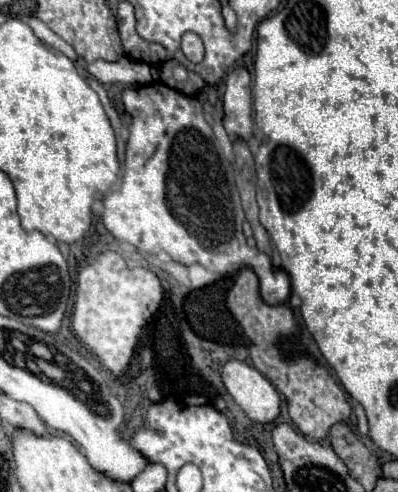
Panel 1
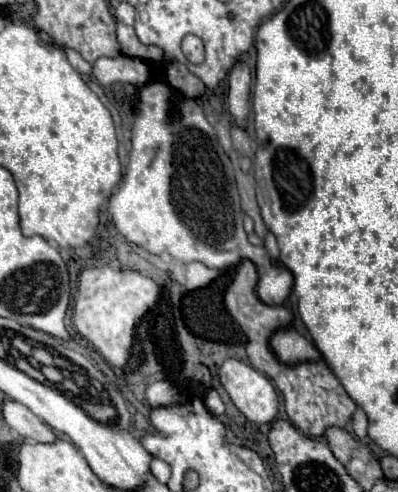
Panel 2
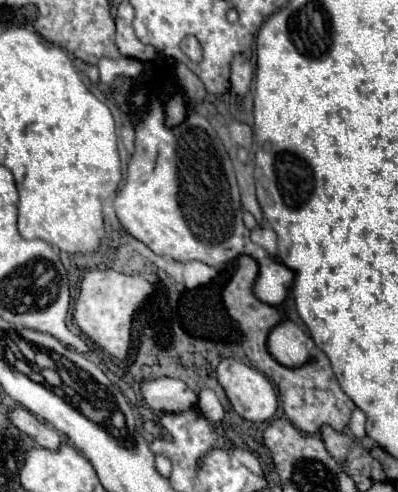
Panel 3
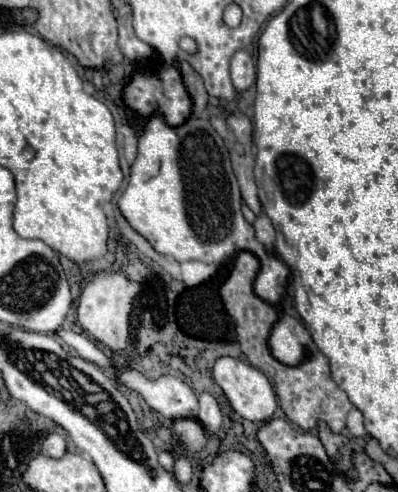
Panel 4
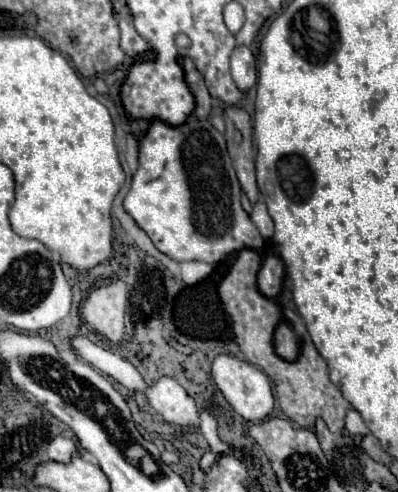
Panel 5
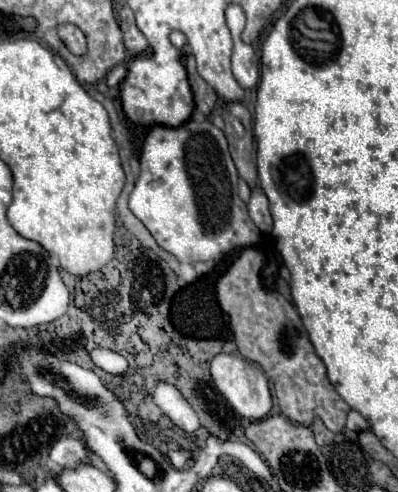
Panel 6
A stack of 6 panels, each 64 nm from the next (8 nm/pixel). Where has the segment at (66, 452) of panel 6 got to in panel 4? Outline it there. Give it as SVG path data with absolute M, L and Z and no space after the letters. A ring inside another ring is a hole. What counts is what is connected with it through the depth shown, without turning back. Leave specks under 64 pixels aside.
M48 432L42 442L42 450L54 458L60 458L66 452L66 448L68 448L68 444L62 438L62 434L58 434L58 432Z

